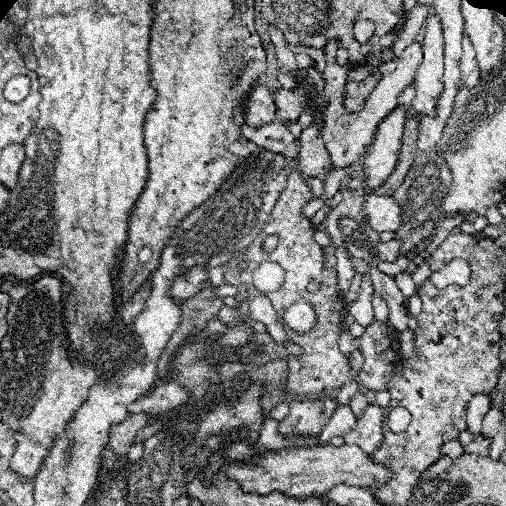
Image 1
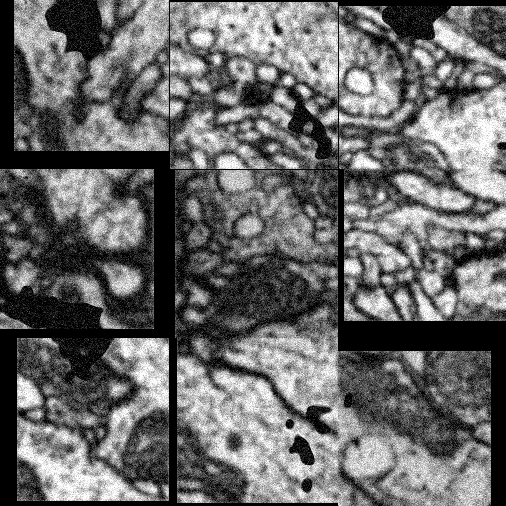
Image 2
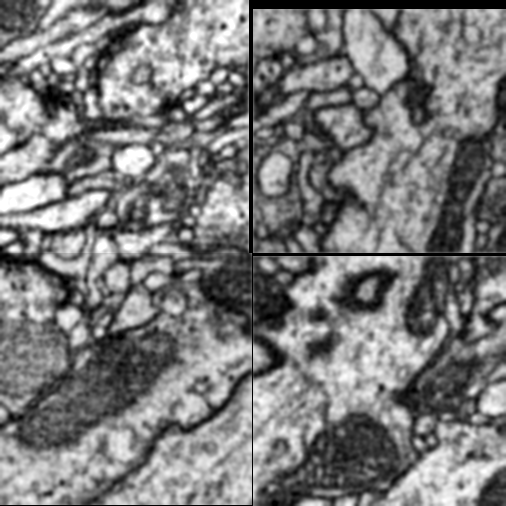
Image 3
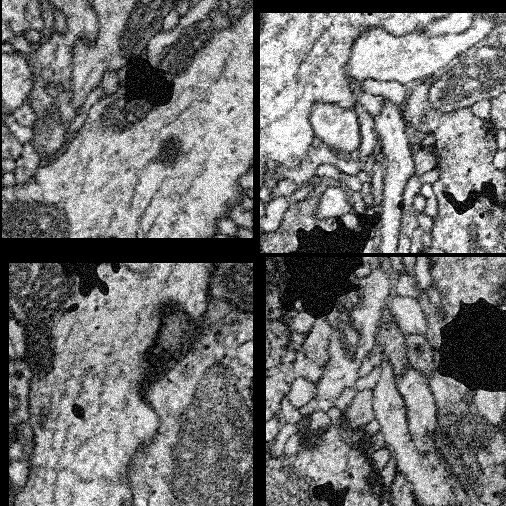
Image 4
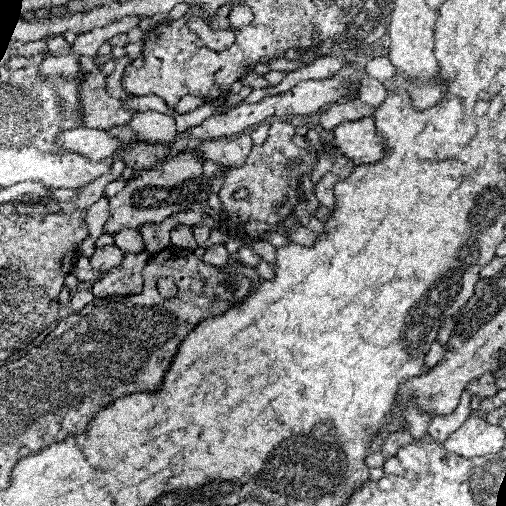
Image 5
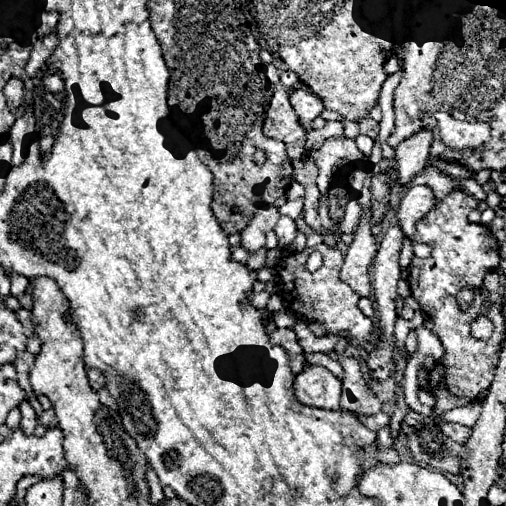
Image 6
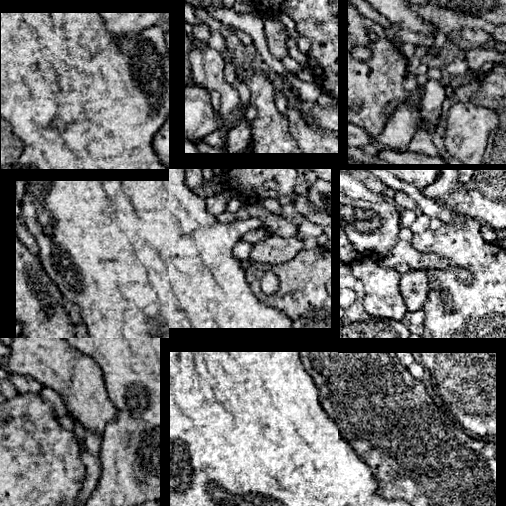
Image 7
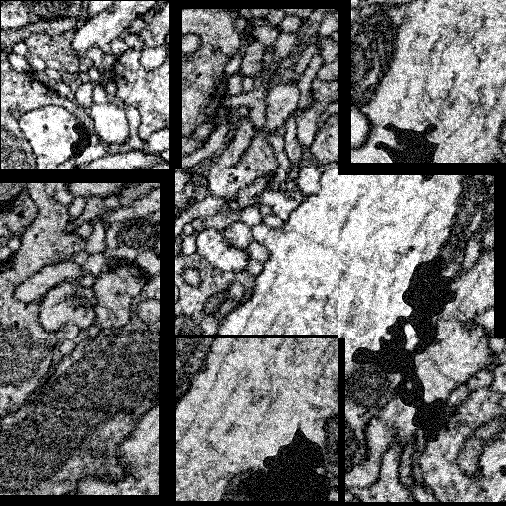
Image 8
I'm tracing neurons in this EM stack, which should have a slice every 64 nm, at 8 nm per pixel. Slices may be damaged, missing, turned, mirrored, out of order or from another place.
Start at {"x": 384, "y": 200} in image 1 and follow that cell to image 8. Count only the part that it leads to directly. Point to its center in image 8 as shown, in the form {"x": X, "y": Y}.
{"x": 110, "y": 122}

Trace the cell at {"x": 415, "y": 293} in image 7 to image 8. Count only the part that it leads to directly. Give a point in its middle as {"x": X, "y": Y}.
{"x": 69, "y": 303}

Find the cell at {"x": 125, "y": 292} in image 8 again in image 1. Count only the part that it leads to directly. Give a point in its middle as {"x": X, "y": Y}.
{"x": 259, "y": 110}

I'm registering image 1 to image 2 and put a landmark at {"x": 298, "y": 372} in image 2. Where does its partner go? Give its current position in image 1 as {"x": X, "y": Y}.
{"x": 177, "y": 149}

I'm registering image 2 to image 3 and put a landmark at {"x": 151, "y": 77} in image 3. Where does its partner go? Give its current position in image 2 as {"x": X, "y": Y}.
{"x": 350, "y": 83}

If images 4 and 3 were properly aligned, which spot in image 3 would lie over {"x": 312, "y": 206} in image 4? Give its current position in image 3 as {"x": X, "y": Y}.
{"x": 280, "y": 186}

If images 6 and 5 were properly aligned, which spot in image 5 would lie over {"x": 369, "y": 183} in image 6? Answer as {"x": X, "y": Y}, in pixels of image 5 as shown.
{"x": 145, "y": 171}

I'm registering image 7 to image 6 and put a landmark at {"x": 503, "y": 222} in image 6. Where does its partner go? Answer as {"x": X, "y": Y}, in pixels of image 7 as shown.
{"x": 424, "y": 55}

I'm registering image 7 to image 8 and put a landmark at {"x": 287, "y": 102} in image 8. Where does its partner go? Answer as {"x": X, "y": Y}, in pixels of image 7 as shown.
{"x": 247, "y": 78}

